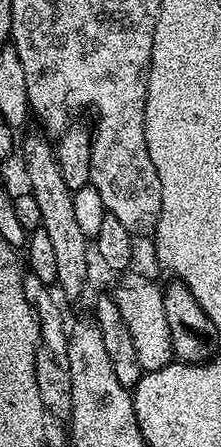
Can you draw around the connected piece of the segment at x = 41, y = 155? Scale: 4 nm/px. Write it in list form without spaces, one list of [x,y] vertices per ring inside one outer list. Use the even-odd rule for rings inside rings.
[[[36,130],[21,140],[21,155],[24,158],[31,193],[33,198],[37,198],[37,206],[41,209],[42,228],[45,230],[45,234],[49,234],[49,242],[53,245],[53,254],[57,261],[55,284],[65,295],[79,296],[87,284],[89,238],[85,234],[81,234],[79,229],[73,211],[73,191],[65,186],[61,167],[58,166],[56,149],[42,131]]]

